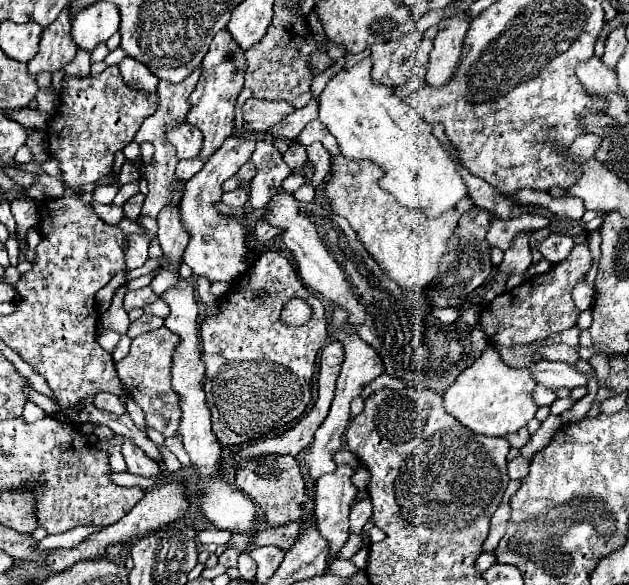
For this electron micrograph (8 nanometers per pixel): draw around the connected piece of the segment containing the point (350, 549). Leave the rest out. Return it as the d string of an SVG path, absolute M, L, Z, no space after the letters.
M351 533L344 547L337 555L337 559L350 560L352 556L362 547L362 537Z

